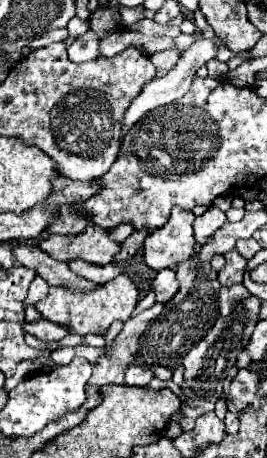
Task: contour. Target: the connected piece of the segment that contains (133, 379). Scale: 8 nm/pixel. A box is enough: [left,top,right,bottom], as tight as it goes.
[124,365,152,385]

